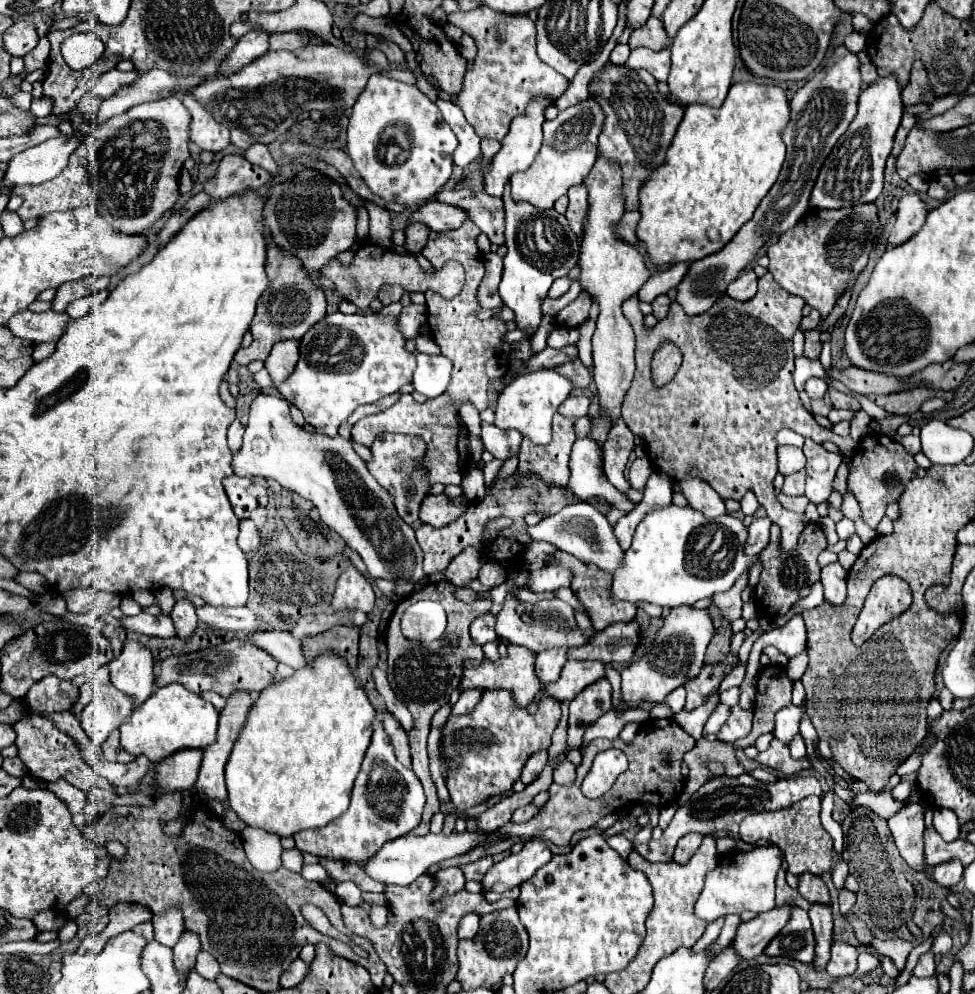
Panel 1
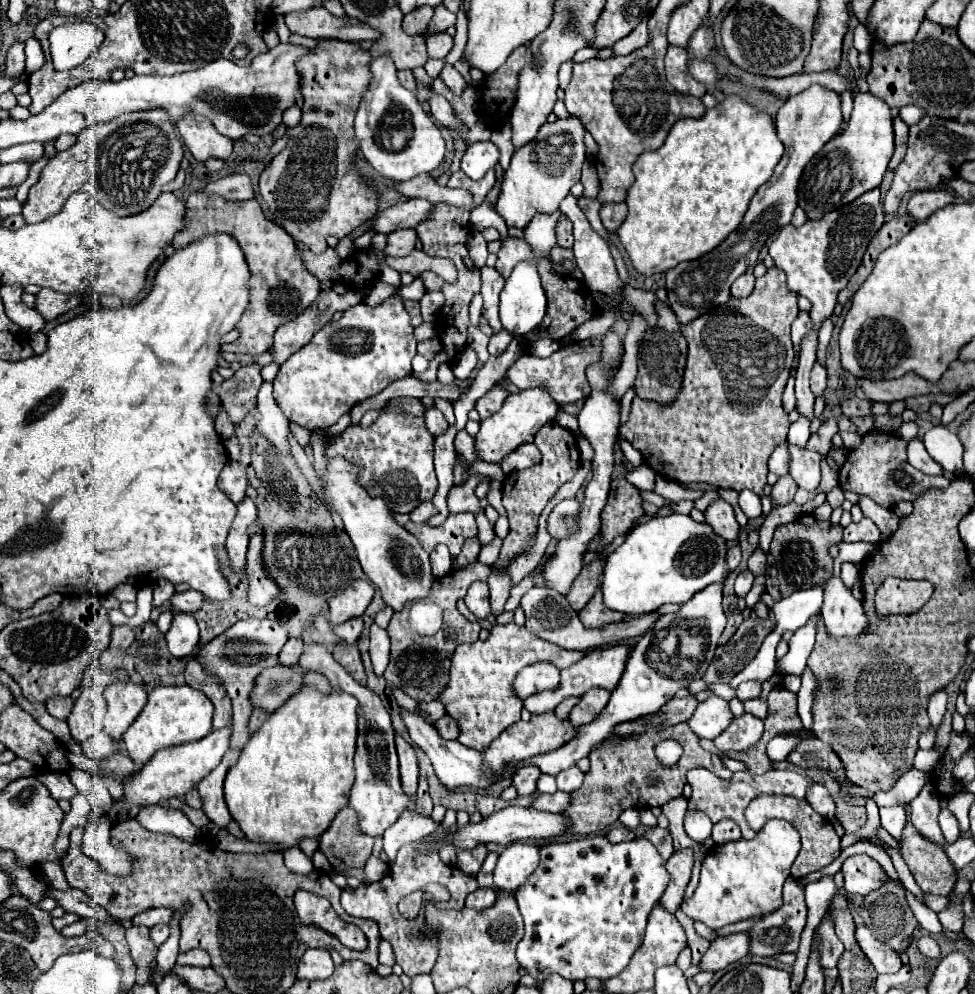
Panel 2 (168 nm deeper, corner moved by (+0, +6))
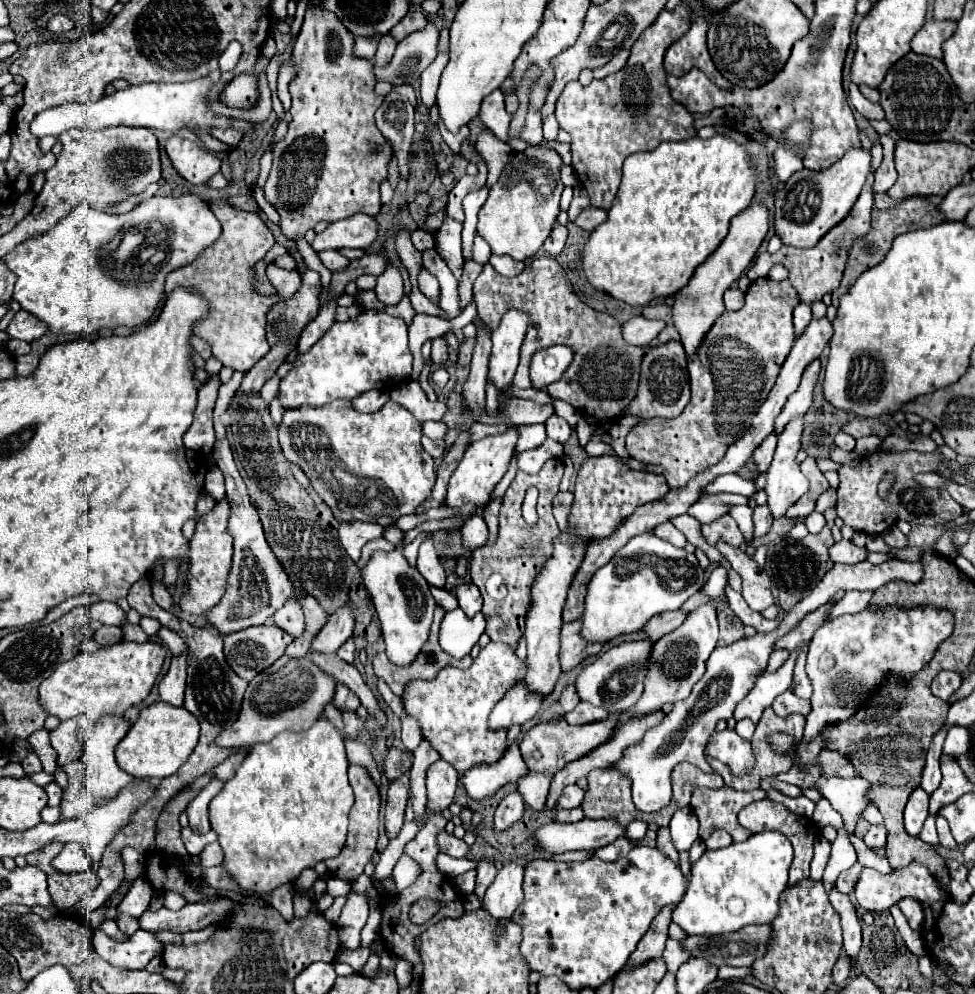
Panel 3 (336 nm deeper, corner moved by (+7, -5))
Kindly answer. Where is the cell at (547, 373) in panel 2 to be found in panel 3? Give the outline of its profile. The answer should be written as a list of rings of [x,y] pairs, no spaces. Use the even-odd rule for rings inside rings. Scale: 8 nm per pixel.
[[[537,255],[535,261],[525,265],[525,269],[517,277],[503,277],[487,263],[473,285],[473,293],[479,317],[491,329],[499,325],[499,319],[509,305],[524,311],[529,309],[531,313],[529,331],[525,335],[525,343],[521,345],[520,360],[513,379],[515,387],[531,387],[529,363],[537,351],[557,344],[567,345],[573,347],[573,363],[557,383],[551,383],[547,387],[547,393],[553,399],[571,403],[585,415],[595,417],[597,423],[603,417],[607,417],[609,421],[621,417],[621,409],[635,397],[639,363],[645,349],[627,345],[621,339],[621,325],[617,327],[617,321],[611,315],[593,311],[583,301],[579,301],[571,285],[563,277],[563,267],[553,257]]]

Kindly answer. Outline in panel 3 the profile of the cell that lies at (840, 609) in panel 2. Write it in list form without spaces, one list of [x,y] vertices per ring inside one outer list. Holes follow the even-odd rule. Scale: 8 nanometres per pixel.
[[[891,607],[881,611],[861,611],[859,615],[841,615],[833,621],[823,623],[811,643],[807,653],[807,675],[813,685],[813,697],[811,697],[811,711],[807,715],[807,725],[803,731],[803,741],[811,741],[821,727],[835,721],[849,719],[857,707],[879,687],[885,679],[887,671],[895,671],[903,675],[903,679],[909,679],[913,673],[917,673],[925,663],[931,661],[933,651],[941,641],[945,641],[953,631],[953,615],[945,609],[935,607],[917,607],[917,609],[899,609]]]

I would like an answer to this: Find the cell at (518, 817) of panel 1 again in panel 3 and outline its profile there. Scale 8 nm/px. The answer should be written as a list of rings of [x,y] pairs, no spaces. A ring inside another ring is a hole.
[[[577,807],[577,809],[557,809],[555,813],[555,821],[561,821],[561,823],[575,823],[575,821],[581,821],[585,815],[583,811]]]

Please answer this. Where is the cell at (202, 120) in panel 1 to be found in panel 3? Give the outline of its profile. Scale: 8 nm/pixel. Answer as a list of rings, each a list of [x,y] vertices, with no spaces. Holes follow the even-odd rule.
[[[171,137],[165,145],[165,151],[173,167],[195,185],[207,183],[221,169],[221,159],[217,153],[207,151],[189,139]]]

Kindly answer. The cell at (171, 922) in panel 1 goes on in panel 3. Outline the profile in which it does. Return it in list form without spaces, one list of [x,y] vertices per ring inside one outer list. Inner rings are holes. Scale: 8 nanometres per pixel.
[[[95,929],[93,947],[99,957],[123,969],[145,969],[147,963],[153,957],[161,957],[163,951],[163,943],[157,939],[157,935],[143,929],[139,929],[127,941],[115,941],[101,929]]]

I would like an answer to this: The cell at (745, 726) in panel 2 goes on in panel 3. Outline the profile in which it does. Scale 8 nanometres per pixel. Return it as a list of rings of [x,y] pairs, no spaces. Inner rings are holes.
[[[725,729],[723,733],[713,735],[709,745],[705,747],[705,753],[713,759],[719,759],[725,763],[733,775],[745,775],[753,769],[753,749],[751,741],[737,735],[733,729]]]

